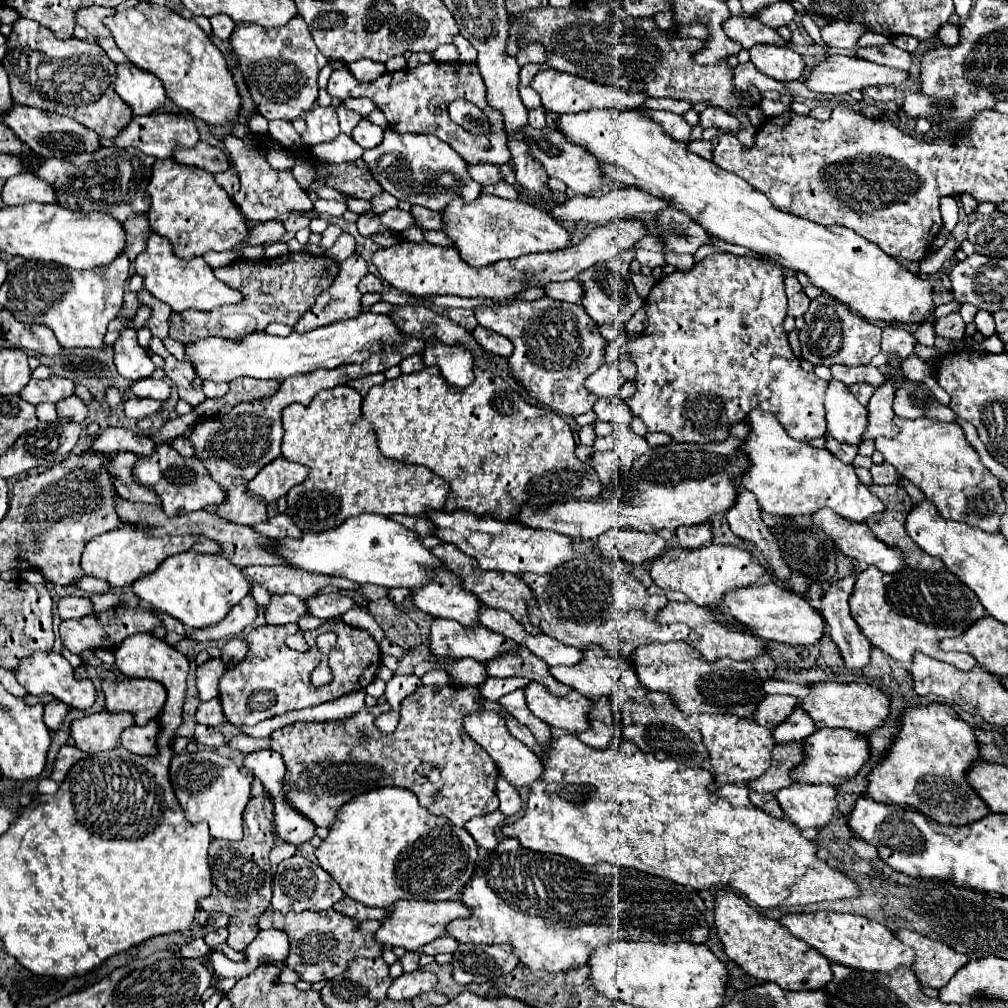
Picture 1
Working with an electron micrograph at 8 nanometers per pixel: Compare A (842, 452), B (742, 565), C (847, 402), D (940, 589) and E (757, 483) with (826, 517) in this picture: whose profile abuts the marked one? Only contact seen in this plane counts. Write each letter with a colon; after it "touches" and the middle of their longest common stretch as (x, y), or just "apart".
A: apart
B: apart
C: apart
D: touches (884, 571)
E: touches (839, 515)

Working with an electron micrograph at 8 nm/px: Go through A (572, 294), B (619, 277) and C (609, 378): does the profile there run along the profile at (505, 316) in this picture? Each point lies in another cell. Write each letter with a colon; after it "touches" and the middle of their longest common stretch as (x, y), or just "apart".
A: touches (561, 300)
B: touches (589, 315)
C: touches (587, 377)

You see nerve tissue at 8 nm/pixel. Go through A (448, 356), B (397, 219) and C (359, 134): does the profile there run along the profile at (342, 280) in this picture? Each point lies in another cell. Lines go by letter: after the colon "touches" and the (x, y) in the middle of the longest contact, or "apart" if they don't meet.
A: apart
B: apart
C: apart

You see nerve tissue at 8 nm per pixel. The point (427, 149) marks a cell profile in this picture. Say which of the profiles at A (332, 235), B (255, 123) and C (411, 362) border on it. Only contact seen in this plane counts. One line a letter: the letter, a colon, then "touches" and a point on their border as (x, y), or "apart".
A: apart
B: apart
C: apart

